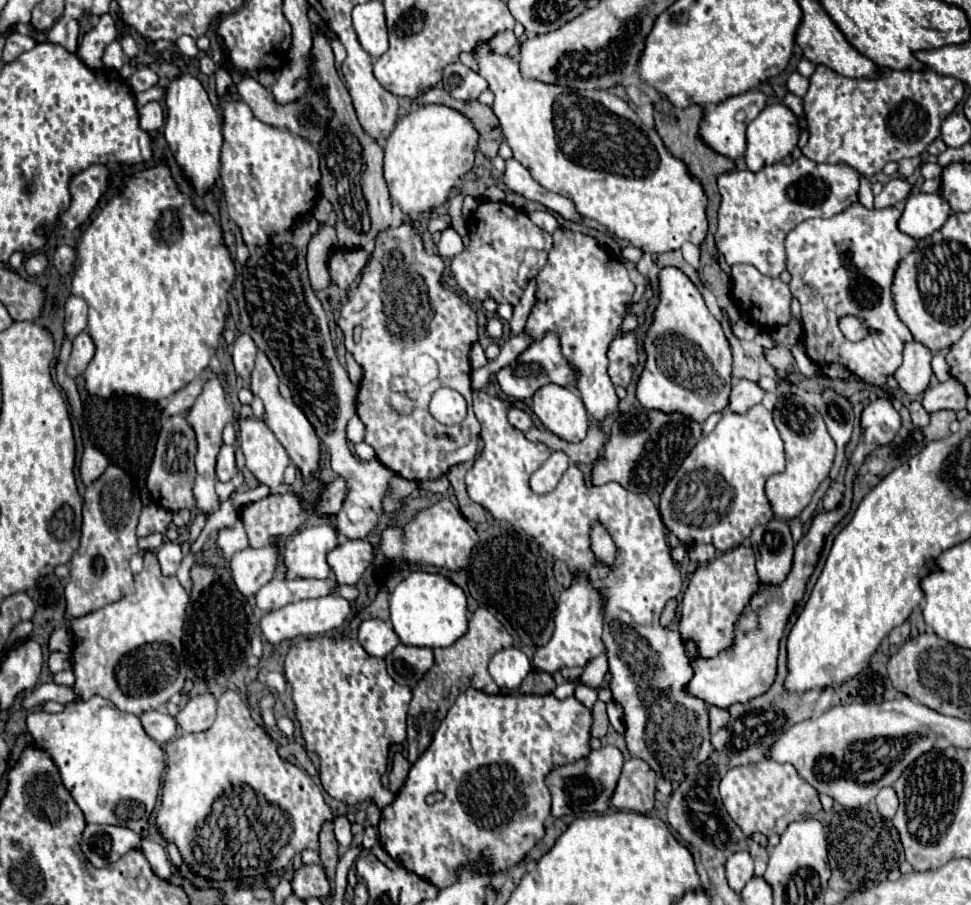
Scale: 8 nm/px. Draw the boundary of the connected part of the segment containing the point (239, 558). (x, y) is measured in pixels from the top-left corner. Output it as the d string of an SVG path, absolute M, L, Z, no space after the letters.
M267 545L261 549L247 547L241 553L233 555L231 575L237 589L245 597L255 595L265 583L273 579L279 553L281 553L279 545Z

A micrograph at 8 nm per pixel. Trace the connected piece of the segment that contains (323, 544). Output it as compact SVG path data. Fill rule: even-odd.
M321 523L297 533L283 551L285 579L325 579L331 575L325 555L341 543L335 527Z

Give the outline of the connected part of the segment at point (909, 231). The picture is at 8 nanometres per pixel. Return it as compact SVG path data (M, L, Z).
M913 193L907 199L905 211L899 219L899 231L913 239L923 239L937 231L947 221L949 215L951 215L949 203L939 193L937 195Z

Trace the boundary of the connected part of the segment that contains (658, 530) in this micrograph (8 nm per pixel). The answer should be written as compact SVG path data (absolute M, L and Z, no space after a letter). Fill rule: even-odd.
M473 391L473 409L475 417L481 423L481 439L483 451L475 459L473 467L465 475L467 493L471 501L485 507L497 521L511 523L517 531L525 531L531 535L549 555L563 561L571 573L585 573L593 589L597 589L603 597L603 643L609 653L609 673L611 673L611 691L615 703L625 709L625 741L631 755L649 763L651 769L657 771L659 777L667 781L683 781L685 773L691 767L703 763L711 753L711 735L709 735L709 717L705 703L701 699L689 697L683 687L691 679L693 671L689 665L689 657L685 655L681 635L667 631L659 625L659 615L665 603L681 593L681 573L673 565L669 555L669 545L665 539L663 523L655 503L645 493L633 493L617 483L607 485L591 485L585 481L585 473L577 463L571 463L565 477L559 481L557 489L547 495L537 495L529 487L531 475L549 458L550 450L543 443L533 443L525 437L523 431L515 429L507 421L507 407L501 399L487 395L485 391ZM599 523L611 535L617 557L613 565L605 565L597 561L591 551L591 527Z

